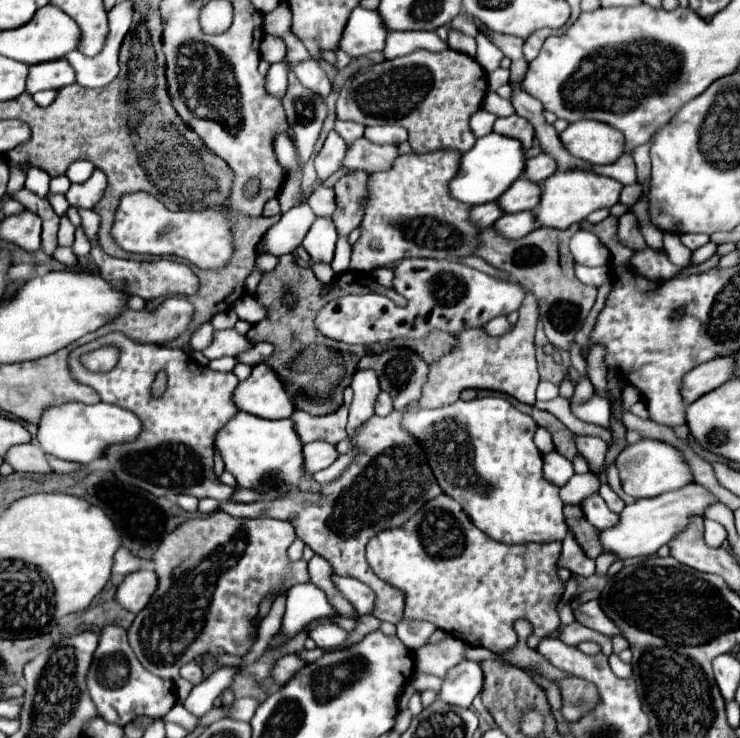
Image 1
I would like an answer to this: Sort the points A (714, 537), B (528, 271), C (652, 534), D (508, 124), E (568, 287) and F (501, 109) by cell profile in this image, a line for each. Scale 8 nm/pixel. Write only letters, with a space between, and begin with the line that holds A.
A
B E
C
D
F

